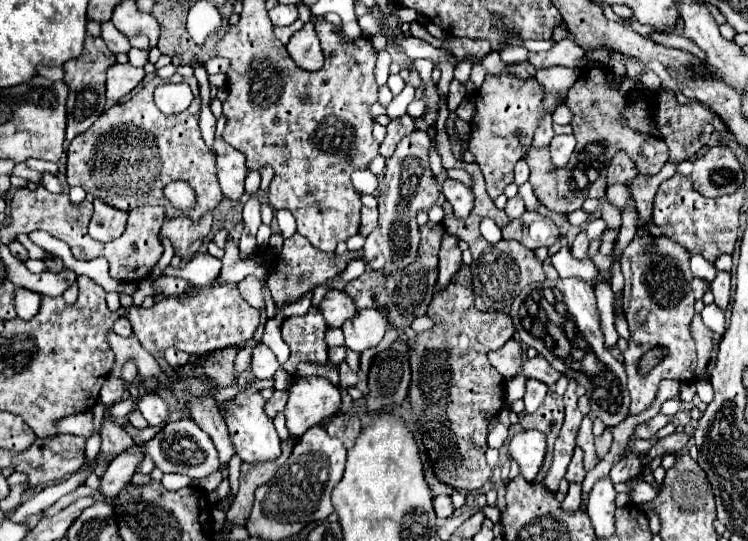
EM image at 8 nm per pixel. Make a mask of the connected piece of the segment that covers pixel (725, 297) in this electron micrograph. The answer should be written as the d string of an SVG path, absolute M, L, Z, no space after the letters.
M717 272L717 278L711 282L711 290L715 296L715 304L725 310L731 296L731 274L729 272Z

